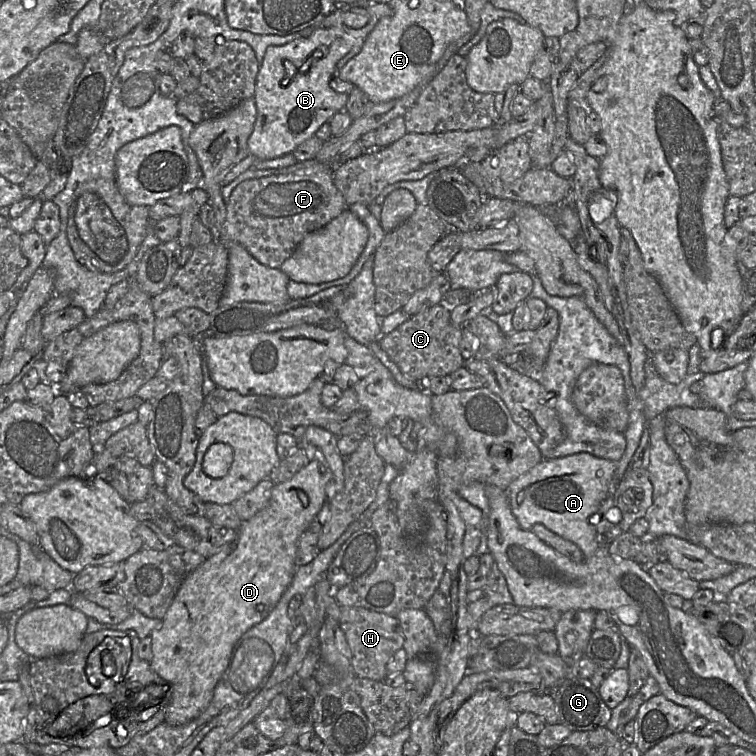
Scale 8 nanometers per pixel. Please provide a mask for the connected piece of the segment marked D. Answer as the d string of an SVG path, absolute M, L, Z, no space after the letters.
M319 456L309 461L291 479L274 485L267 506L242 523L235 542L206 558L184 579L162 623L150 634L153 654L150 667L171 686L164 722L172 726L184 725L207 708L241 636L269 615L291 584L297 568L295 558L299 536L325 503L326 486L331 478L330 469L324 458Z

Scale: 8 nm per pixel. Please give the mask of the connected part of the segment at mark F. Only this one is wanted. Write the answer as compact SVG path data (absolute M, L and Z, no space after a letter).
M315 161L293 173L243 181L231 193L217 241L225 247L228 243L239 243L261 264L279 269L307 234L349 208L333 182L335 166Z

